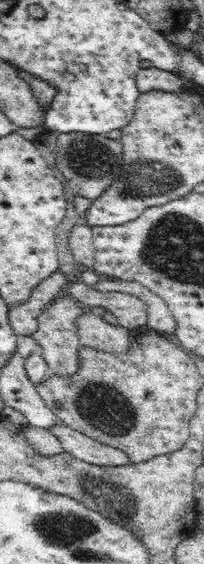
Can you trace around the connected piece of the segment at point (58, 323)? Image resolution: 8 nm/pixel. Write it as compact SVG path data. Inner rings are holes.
M67 293L56 297L40 314L38 330L32 337L43 349L42 358L46 361L51 375L61 378L71 378L80 372L80 349L83 348L75 322L83 316L83 307L75 305Z

